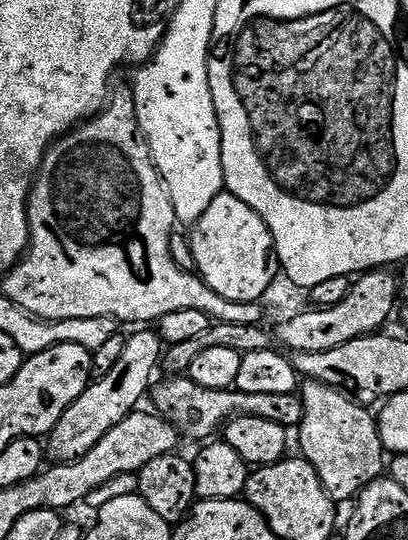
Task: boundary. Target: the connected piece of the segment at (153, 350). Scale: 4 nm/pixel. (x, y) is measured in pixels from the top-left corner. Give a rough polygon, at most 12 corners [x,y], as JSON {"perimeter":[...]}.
{"perimeter":[[153,328],[47,435],[58,463],[82,458],[148,395],[163,353]]}

